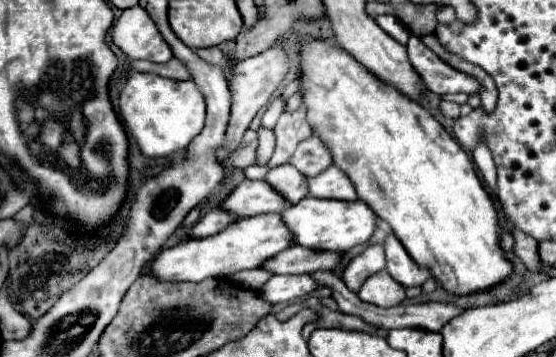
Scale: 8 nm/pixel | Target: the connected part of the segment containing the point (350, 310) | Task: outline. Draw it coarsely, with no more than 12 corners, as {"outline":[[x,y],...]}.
{"outline":[[333,272],[311,276],[333,290],[339,312],[381,330],[439,332],[463,312],[451,304],[379,308],[359,300]]}

